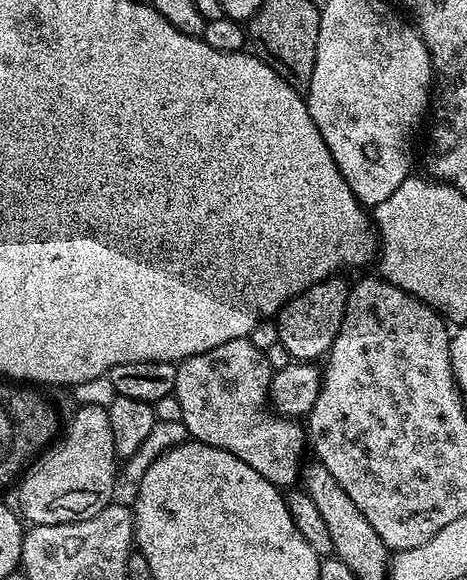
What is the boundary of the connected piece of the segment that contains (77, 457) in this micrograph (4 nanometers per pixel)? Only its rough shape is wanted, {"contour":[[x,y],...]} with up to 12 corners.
{"contour":[[77,406],[23,472],[29,524],[86,521],[118,472],[107,407]]}

